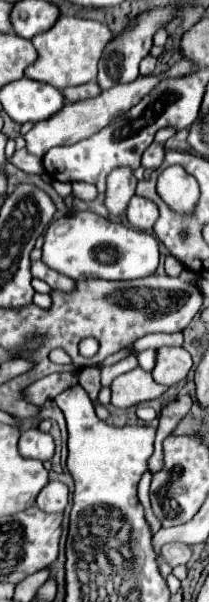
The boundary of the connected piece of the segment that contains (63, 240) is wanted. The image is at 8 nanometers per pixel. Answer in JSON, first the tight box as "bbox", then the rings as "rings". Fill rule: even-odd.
{"bbox":[43,211,159,279],"rings":[[[91,211],[55,219],[43,243],[43,263],[71,279],[141,279],[153,275],[159,265],[159,243],[151,233],[127,229]]]}

